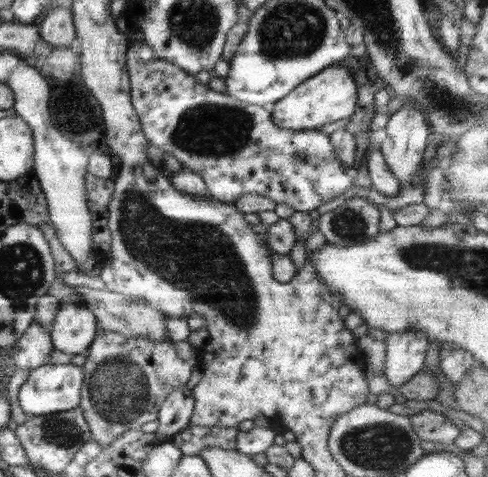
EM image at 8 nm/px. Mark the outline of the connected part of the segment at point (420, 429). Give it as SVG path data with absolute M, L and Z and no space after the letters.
M423 410L410 417L414 432L422 441L432 444L450 445L460 437L460 429L441 413Z

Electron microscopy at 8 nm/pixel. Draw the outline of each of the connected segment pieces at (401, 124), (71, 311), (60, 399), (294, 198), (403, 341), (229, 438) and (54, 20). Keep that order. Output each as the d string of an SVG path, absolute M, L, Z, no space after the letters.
M412 98L408 99L410 99L410 103L402 105L402 108L389 116L386 125L386 138L380 144L380 150L386 164L392 173L394 173L394 177L398 179L400 188L404 188L405 186L410 188L413 186L412 179L421 166L426 142L429 141L428 136L432 132L431 127L425 121L425 115L413 107Z
M74 302L61 303L49 331L53 349L72 356L86 353L98 336L94 314L88 308L75 306Z
M44 363L39 368L30 370L30 374L18 394L18 404L22 412L30 416L46 415L53 412L74 410L80 404L84 372L73 363Z
M144 42L129 44L126 49L126 64L127 71L129 72L129 81L131 86L131 103L138 120L141 124L142 132L148 140L149 145L154 146L154 148L159 148L164 150L166 153L176 156L176 158L181 162L185 168L190 168L192 172L200 174L202 180L204 180L207 186L207 194L209 197L222 202L233 203L243 194L260 194L274 200L276 203L288 204L295 208L296 211L300 212L310 212L316 213L316 208L330 202L330 200L344 194L348 188L354 187L354 171L346 170L346 167L342 165L342 161L336 159L334 155L334 146L332 146L330 137L323 134L321 130L317 129L304 129L304 130L292 130L286 128L280 128L274 121L272 121L271 111L269 107L263 105L248 104L236 98L227 95L226 93L216 92L216 90L210 89L209 85L201 84L196 82L195 75L192 73L183 71L182 68L172 64L170 61L160 59L154 55L154 49L150 45L146 45Z
M422 330L389 333L385 340L384 375L388 383L399 391L410 378L424 370L429 337Z
M190 426L174 434L169 441L180 448L183 455L199 456L209 447L234 451L238 433L238 427Z
M64 7L52 9L38 26L42 40L47 44L52 44L56 48L76 45L73 14L70 9Z

